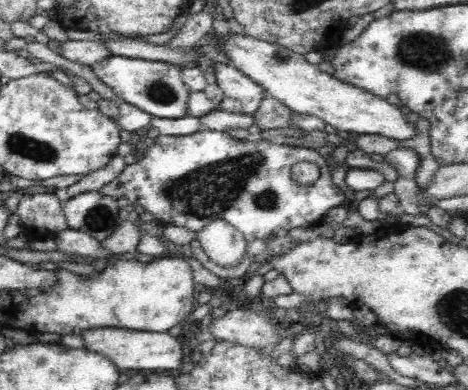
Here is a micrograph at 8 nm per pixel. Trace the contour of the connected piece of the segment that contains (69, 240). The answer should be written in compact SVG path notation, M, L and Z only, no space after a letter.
M66 228L56 232L53 236L56 250L68 254L92 256L92 258L107 259L112 256L112 251L100 245L100 241L90 236L87 232Z

